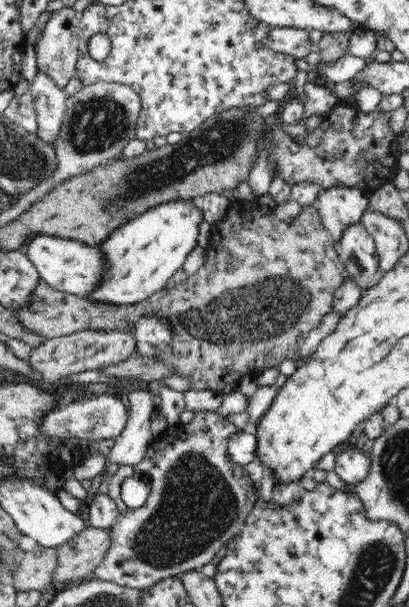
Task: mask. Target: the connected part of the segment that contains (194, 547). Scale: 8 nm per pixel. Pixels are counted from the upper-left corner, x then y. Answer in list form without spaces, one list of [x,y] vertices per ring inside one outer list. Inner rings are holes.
[[[192,411],[194,412],[194,417],[188,421],[186,424],[176,424],[171,427],[160,439],[154,439],[146,450],[144,458],[139,463],[134,466],[122,466],[112,479],[109,481],[109,494],[110,498],[118,504],[119,516],[115,521],[115,524],[111,527],[110,537],[110,547],[102,560],[102,563],[96,567],[94,575],[96,575],[98,580],[110,581],[116,585],[122,587],[128,587],[132,589],[144,590],[150,585],[158,583],[158,581],[167,579],[168,577],[175,577],[187,573],[188,571],[198,570],[200,571],[204,565],[207,565],[212,561],[212,557],[216,555],[216,552],[222,547],[222,545],[228,544],[235,535],[238,535],[242,528],[244,527],[246,518],[250,511],[254,508],[256,495],[252,490],[252,481],[250,480],[249,474],[244,467],[235,467],[231,465],[229,458],[227,457],[227,446],[228,439],[230,440],[230,433],[234,433],[232,429],[232,423],[224,417],[220,417],[217,412],[213,411]],[[128,477],[138,477],[150,484],[150,494],[148,500],[144,505],[133,509],[127,507],[124,501],[121,499],[121,485],[124,480]]]

